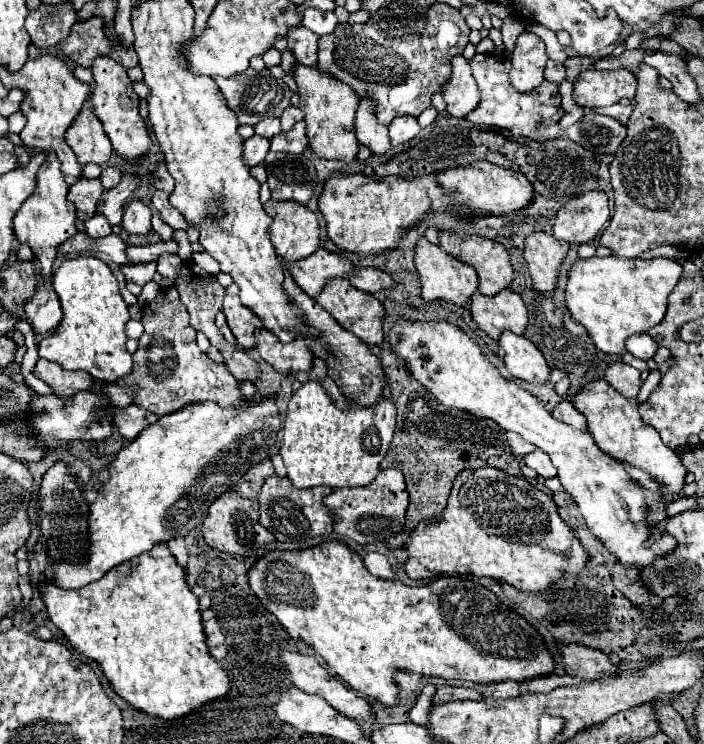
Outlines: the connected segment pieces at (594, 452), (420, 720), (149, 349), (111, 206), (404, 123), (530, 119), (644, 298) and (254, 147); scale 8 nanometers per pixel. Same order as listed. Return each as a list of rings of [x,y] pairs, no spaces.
[[[400,318],[390,328],[388,338],[390,350],[404,360],[406,372],[440,404],[464,410],[478,418],[490,418],[500,428],[518,432],[524,440],[546,452],[558,470],[562,488],[572,494],[590,532],[602,540],[624,566],[644,568],[656,556],[668,554],[676,548],[672,536],[662,536],[652,544],[652,548],[642,546],[650,536],[650,528],[646,526],[646,500],[622,464],[604,454],[594,444],[590,432],[576,430],[556,420],[534,394],[524,390],[516,380],[504,378],[462,328],[446,320],[414,322]]]
[[[427,684],[417,699],[416,704],[409,712],[409,719],[415,724],[425,726],[428,723],[428,710],[431,707],[431,699],[435,694],[436,686]]]
[[[174,286],[148,302],[146,310],[142,310],[140,322],[144,326],[144,334],[134,352],[134,368],[130,374],[116,380],[116,386],[120,388],[136,388],[136,396],[132,396],[136,404],[156,416],[164,416],[184,404],[200,400],[212,400],[220,406],[244,404],[246,398],[240,394],[238,380],[228,372],[228,368],[212,362],[202,350],[198,350],[196,330],[188,324],[188,312]]]
[[[122,174],[122,180],[118,186],[110,188],[104,192],[104,196],[100,198],[98,204],[98,212],[106,216],[106,220],[114,226],[120,224],[122,220],[122,212],[124,212],[124,204],[130,198],[130,194],[142,184],[142,176],[140,174]]]
[[[400,116],[400,118],[392,120],[392,124],[388,126],[388,132],[390,132],[392,146],[396,146],[396,144],[412,140],[420,132],[420,126],[418,126],[416,118],[412,118],[412,116]]]
[[[476,52],[469,63],[480,91],[478,106],[466,116],[472,124],[498,126],[498,128],[508,130],[512,136],[532,138],[536,142],[546,142],[546,140],[554,140],[562,136],[560,118],[564,116],[564,112],[560,108],[560,96],[556,92],[556,86],[544,82],[536,92],[522,94],[516,88],[512,88],[508,80],[508,72],[510,72],[508,58]]]
[[[578,258],[568,272],[566,308],[572,320],[586,328],[598,350],[606,354],[624,354],[624,342],[628,336],[648,332],[664,318],[668,296],[678,284],[680,272],[680,264],[670,258]]]
[[[252,136],[244,142],[244,164],[246,166],[258,166],[264,162],[266,152],[270,150],[270,140],[262,138],[262,136]]]

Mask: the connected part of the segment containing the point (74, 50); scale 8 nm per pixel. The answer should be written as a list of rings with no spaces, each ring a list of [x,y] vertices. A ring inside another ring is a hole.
[[[90,18],[76,22],[70,30],[70,36],[58,44],[58,52],[68,56],[74,64],[92,66],[92,60],[100,54],[108,54],[118,60],[124,68],[138,64],[138,58],[132,50],[124,50],[120,44],[110,44],[104,34],[104,24],[100,18]]]

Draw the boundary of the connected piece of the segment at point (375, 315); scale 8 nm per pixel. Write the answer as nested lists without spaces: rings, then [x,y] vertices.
[[[330,278],[324,286],[324,290],[318,294],[316,302],[322,304],[338,324],[342,324],[348,332],[358,336],[362,342],[382,344],[382,340],[384,340],[384,332],[382,332],[384,308],[374,294],[368,294],[368,292],[362,292],[362,290],[354,288],[352,284],[348,284],[346,278]]]

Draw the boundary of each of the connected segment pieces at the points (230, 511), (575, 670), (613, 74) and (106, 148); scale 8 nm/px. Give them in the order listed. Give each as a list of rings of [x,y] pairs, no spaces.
[[[228,490],[228,492],[220,494],[212,502],[212,506],[208,508],[208,514],[204,518],[204,524],[202,524],[202,536],[204,536],[208,546],[230,552],[230,554],[236,554],[236,556],[244,556],[246,550],[250,548],[250,544],[254,544],[254,542],[264,544],[264,542],[274,540],[274,536],[258,520],[258,504],[256,504],[256,500],[244,498],[234,490]]]
[[[558,644],[560,656],[564,658],[564,670],[568,676],[576,676],[580,680],[596,680],[604,674],[614,674],[616,666],[610,658],[596,650],[582,644]]]
[[[584,70],[574,82],[574,100],[586,110],[606,108],[620,98],[632,100],[636,94],[636,78],[632,72],[618,70]]]
[[[88,102],[66,130],[66,142],[74,150],[80,164],[92,162],[104,166],[112,154],[112,144],[102,128],[102,122],[94,116]]]

